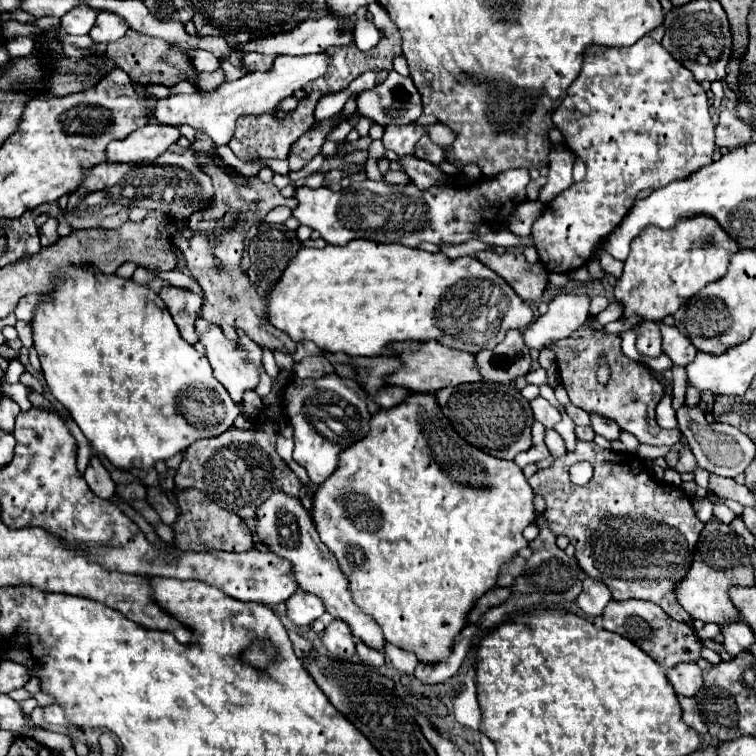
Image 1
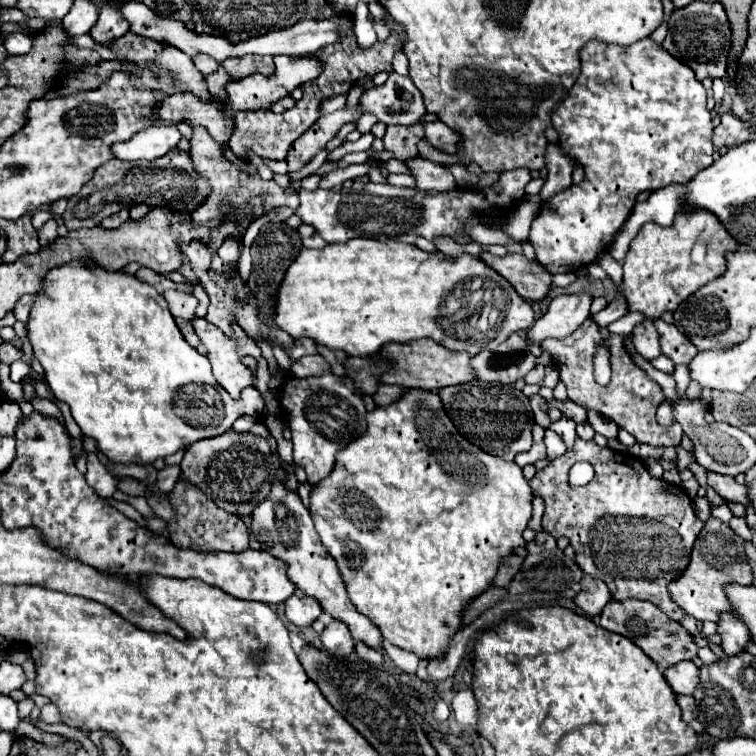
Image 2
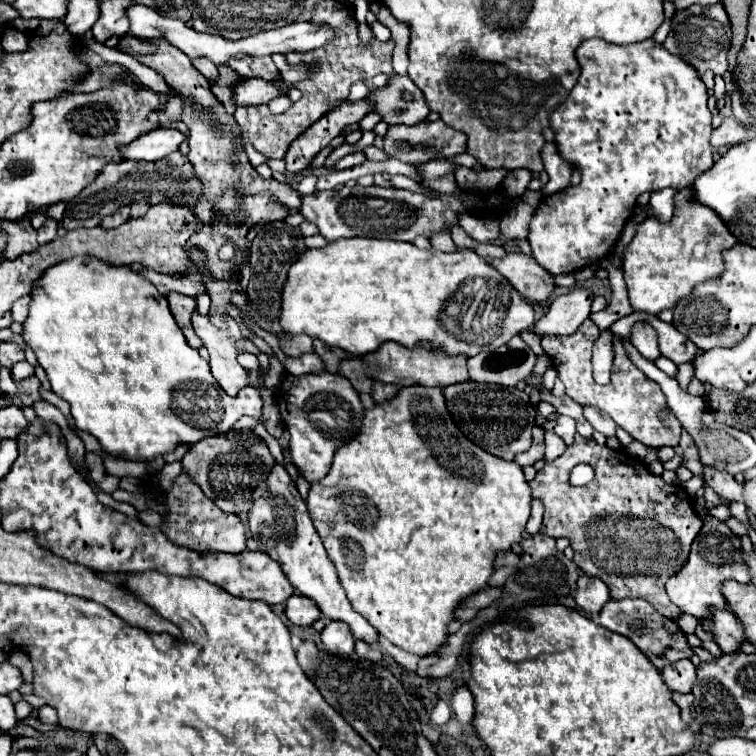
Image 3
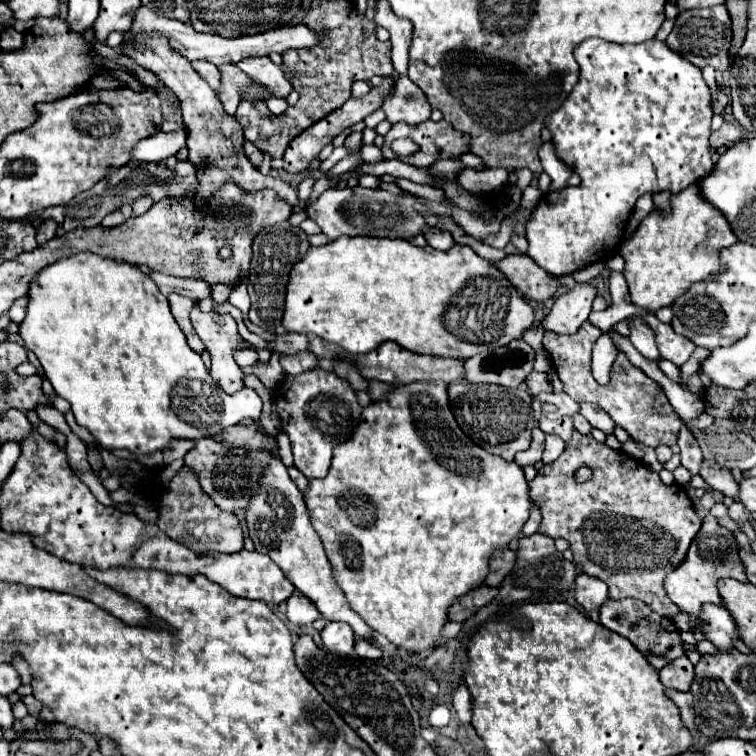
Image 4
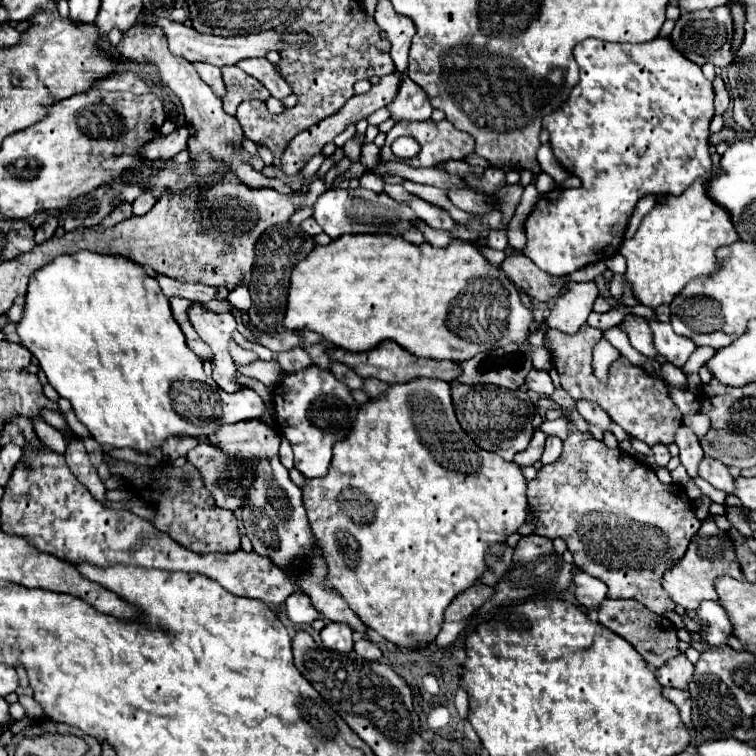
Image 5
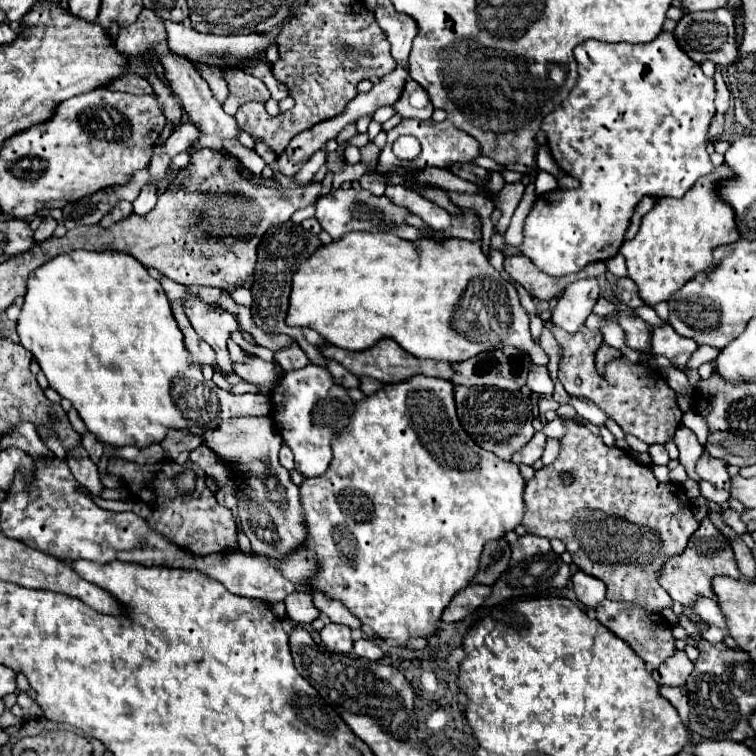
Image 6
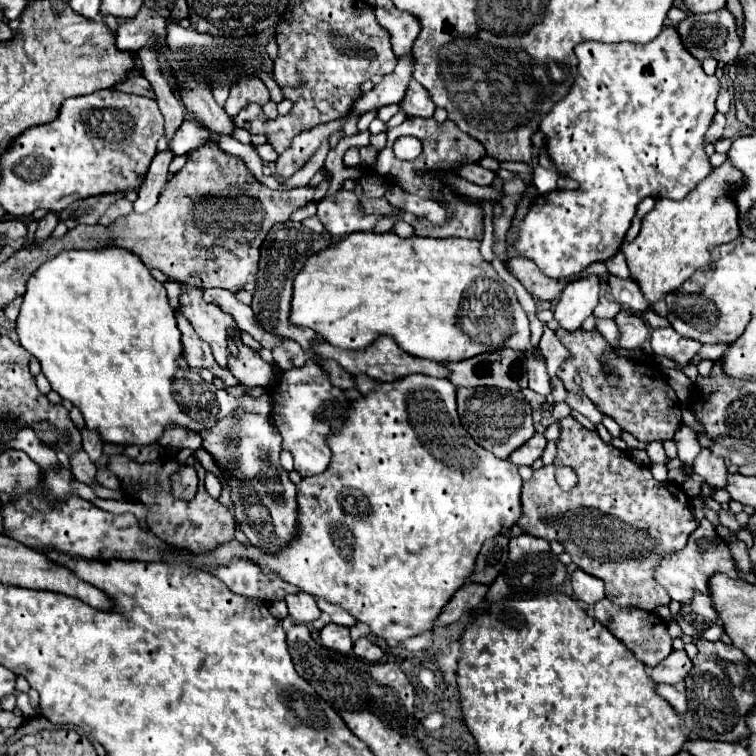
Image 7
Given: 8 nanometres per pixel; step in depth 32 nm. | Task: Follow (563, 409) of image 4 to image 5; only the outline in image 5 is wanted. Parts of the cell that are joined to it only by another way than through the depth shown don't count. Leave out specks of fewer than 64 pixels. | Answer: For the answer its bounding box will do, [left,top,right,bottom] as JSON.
[550,388,576,412]

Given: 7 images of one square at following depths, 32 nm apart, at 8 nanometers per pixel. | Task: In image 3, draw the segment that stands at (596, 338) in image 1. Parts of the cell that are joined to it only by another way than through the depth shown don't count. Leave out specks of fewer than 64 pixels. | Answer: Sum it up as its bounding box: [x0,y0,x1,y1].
[542,318,680,448]

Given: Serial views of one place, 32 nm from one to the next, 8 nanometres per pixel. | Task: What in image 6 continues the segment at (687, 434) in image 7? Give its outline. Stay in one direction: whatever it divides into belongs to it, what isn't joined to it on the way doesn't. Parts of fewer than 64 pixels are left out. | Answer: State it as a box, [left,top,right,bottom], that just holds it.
[674,426,704,480]

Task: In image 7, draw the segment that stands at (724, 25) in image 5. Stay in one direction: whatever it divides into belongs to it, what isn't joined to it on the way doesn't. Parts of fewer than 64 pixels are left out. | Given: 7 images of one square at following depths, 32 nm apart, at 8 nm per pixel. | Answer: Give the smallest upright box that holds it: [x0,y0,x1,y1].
[676,8,740,64]

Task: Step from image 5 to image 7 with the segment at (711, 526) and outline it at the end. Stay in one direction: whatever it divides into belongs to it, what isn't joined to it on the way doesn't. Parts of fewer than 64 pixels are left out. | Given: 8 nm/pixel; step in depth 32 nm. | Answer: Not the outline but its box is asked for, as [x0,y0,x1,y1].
[654,518,738,604]

